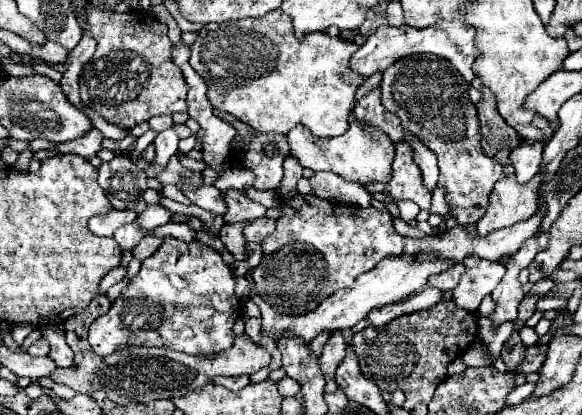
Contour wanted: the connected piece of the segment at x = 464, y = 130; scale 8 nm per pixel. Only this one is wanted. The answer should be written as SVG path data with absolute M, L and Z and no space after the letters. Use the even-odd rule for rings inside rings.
M422 54L418 58L400 58L390 68L386 68L380 88L382 88L384 108L388 112L394 112L400 118L402 128L418 136L436 154L440 166L440 184L446 188L446 202L452 204L454 208L454 220L458 224L478 222L482 214L486 214L488 194L492 192L494 184L504 178L504 172L500 162L482 154L480 126L476 108L468 98L468 82L464 82L464 78L458 74L458 70L454 70L454 66L450 66L448 60Z

